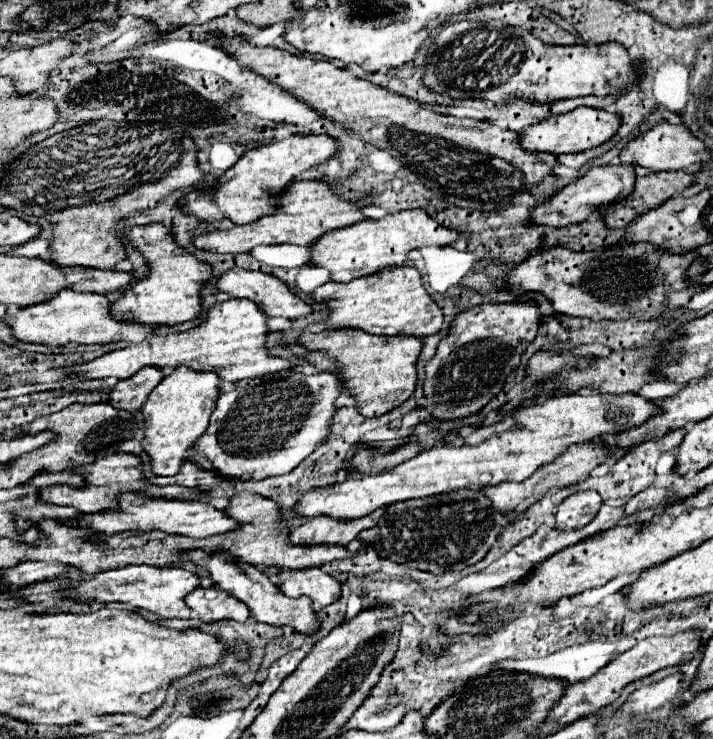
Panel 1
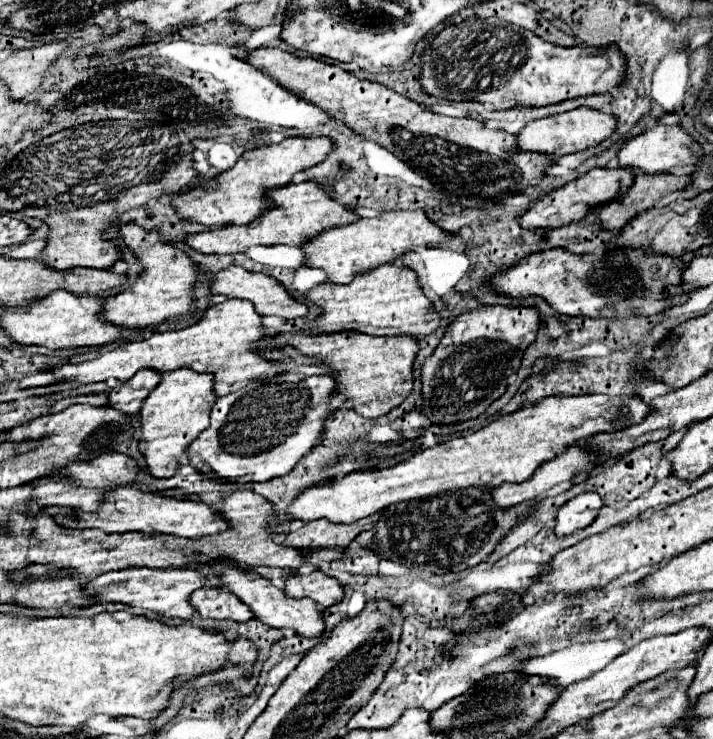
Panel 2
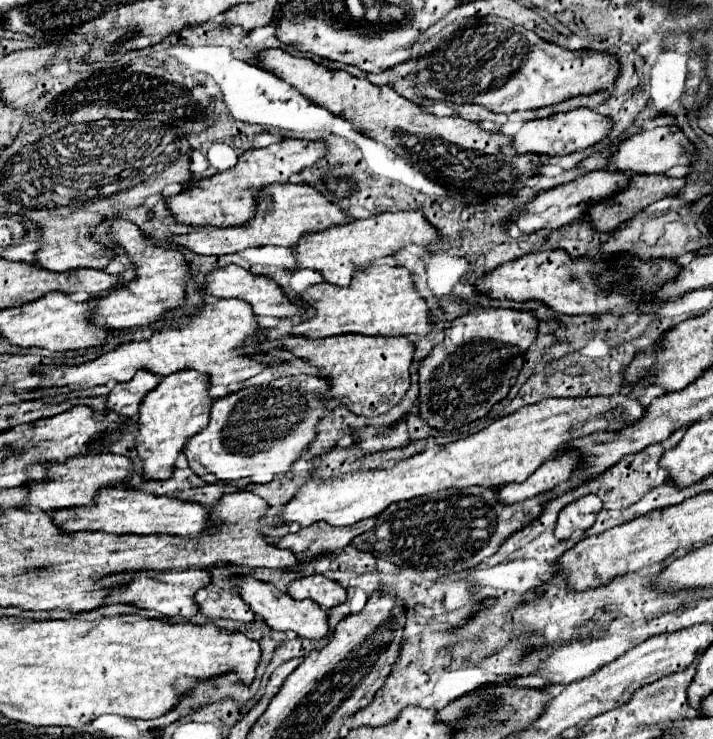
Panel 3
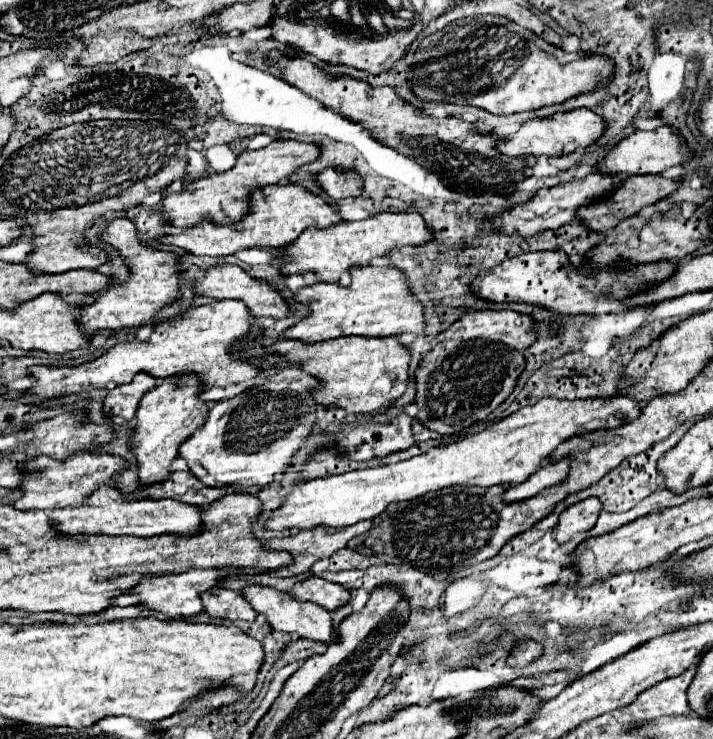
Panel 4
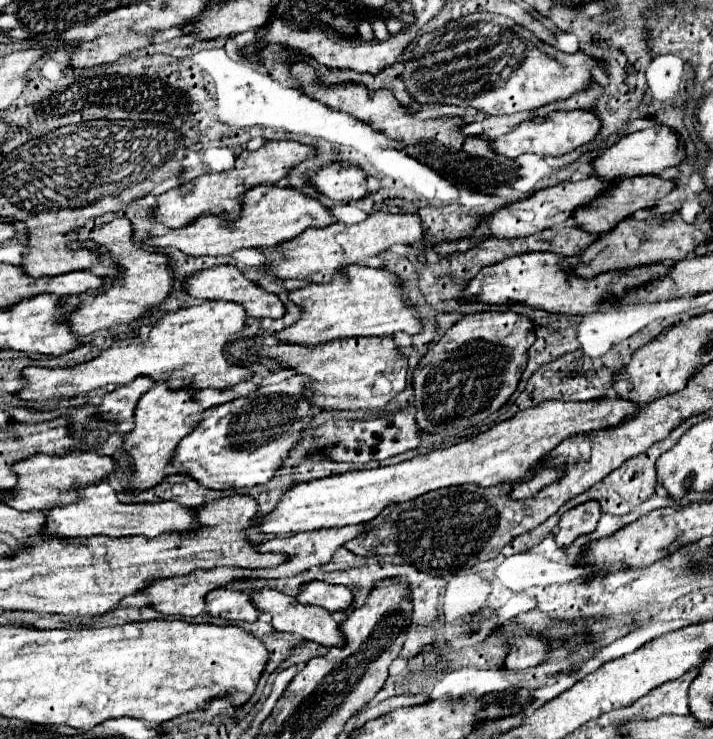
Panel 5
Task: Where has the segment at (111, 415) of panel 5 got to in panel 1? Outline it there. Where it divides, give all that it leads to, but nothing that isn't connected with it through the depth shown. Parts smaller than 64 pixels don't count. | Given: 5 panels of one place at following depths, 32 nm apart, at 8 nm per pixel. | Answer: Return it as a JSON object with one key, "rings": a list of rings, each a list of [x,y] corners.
{"rings":[[[156,366],[142,368],[128,380],[118,380],[118,384],[110,392],[110,402],[122,410],[138,410],[162,378],[164,378],[162,368]]]}

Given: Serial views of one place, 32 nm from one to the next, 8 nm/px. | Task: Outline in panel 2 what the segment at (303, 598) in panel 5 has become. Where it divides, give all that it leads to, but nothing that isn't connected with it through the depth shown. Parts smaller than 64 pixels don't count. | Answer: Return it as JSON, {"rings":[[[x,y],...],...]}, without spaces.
{"rings":[[[314,570],[310,574],[290,574],[284,580],[284,594],[290,598],[312,598],[322,608],[328,608],[342,600],[344,592],[336,578],[326,576],[320,570]]]}

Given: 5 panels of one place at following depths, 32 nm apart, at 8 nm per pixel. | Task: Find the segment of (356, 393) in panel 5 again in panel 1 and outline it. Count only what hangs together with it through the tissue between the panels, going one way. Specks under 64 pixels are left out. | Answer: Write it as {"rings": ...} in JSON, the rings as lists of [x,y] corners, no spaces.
{"rings":[[[336,328],[324,332],[310,332],[298,338],[308,350],[326,350],[338,360],[346,384],[356,398],[356,406],[364,416],[380,416],[406,402],[416,390],[416,364],[422,352],[422,340],[416,336],[376,336],[358,328]]]}

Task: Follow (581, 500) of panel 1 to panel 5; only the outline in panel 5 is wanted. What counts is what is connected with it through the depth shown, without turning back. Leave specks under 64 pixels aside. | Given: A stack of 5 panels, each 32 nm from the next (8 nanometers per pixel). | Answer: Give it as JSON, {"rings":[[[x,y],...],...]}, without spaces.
{"rings":[[[588,500],[584,504],[574,506],[572,510],[564,512],[560,516],[560,524],[558,524],[558,534],[556,534],[556,544],[560,548],[568,546],[576,536],[592,532],[596,528],[596,522],[600,518],[600,502],[596,500]]]}

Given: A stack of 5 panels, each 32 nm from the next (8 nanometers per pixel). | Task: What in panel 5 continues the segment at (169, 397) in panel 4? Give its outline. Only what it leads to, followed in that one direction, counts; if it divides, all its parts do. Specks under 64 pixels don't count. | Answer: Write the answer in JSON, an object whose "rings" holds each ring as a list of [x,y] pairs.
{"rings":[[[156,384],[148,394],[144,394],[138,400],[134,412],[136,426],[124,440],[124,448],[134,458],[134,482],[132,482],[134,492],[152,488],[166,478],[166,468],[170,466],[174,450],[178,448],[180,440],[188,436],[202,422],[204,408],[194,398],[194,392],[196,390],[192,390],[192,386],[172,390],[168,388],[168,384]]]}

